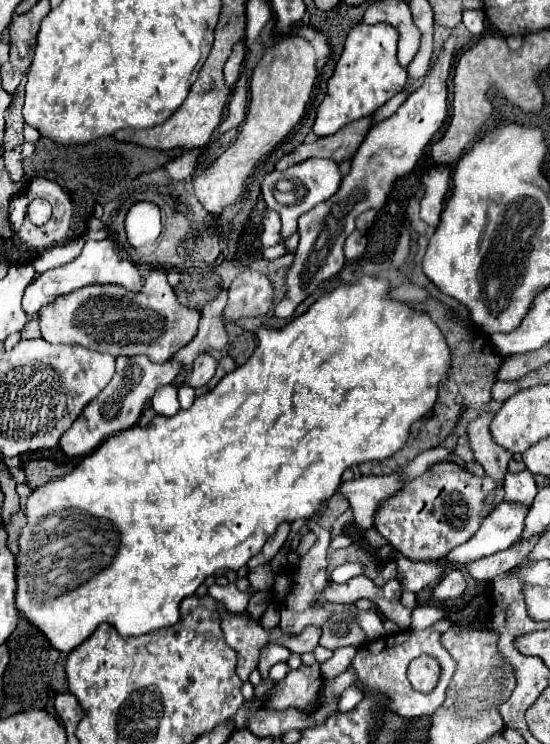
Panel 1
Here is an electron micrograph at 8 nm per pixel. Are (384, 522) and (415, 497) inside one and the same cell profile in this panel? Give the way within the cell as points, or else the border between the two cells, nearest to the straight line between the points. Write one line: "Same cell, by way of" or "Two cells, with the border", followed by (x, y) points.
Same cell, by way of (387, 509)

